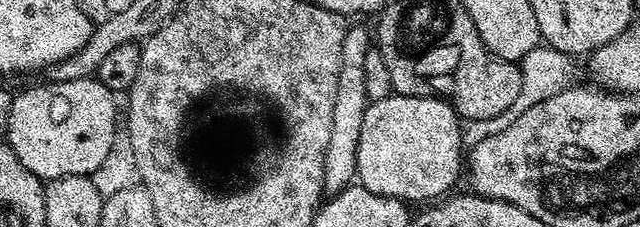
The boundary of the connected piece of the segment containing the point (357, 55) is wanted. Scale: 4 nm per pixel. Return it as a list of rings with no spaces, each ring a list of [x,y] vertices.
[[[351,24],[344,35],[344,51],[340,55],[340,80],[336,82],[336,107],[332,107],[332,139],[324,157],[324,189],[335,195],[349,189],[358,171],[360,127],[364,127],[364,111],[370,106],[368,83],[364,79],[364,59],[372,52],[372,33],[362,25]]]

